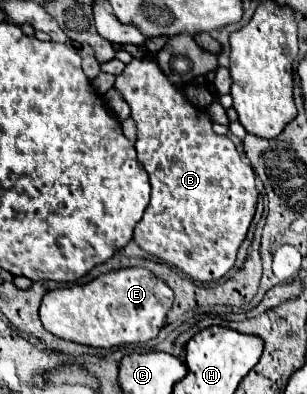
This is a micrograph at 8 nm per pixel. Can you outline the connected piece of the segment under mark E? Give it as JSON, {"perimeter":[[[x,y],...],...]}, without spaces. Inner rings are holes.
{"perimeter":[[[120,268],[88,284],[58,288],[42,298],[40,320],[54,336],[94,348],[138,344],[154,338],[166,322],[174,292],[144,268]]]}

